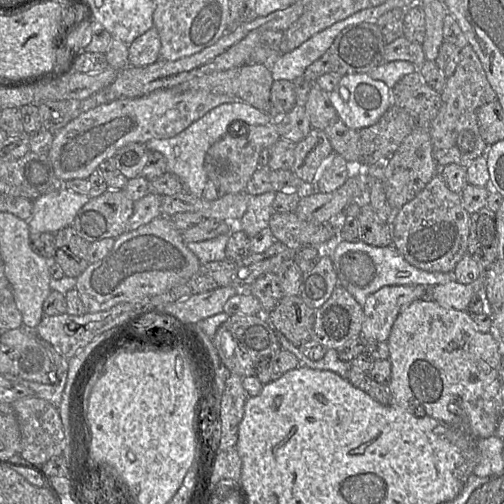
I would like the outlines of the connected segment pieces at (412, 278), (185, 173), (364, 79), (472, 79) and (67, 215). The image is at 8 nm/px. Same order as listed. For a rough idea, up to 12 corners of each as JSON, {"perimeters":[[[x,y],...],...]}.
{"perimeters":[[[340,239],[330,255],[338,285],[362,307],[384,286],[429,288],[452,272],[411,265],[393,245]],[[245,102],[219,105],[178,135],[151,139],[167,172],[202,197],[209,148],[232,127],[272,123]],[[367,73],[342,76],[329,99],[354,130],[393,105],[390,88]],[[470,44],[429,127],[440,168],[486,155],[477,110],[497,99]],[[64,186],[33,201],[31,235],[72,225],[88,195]]]}

